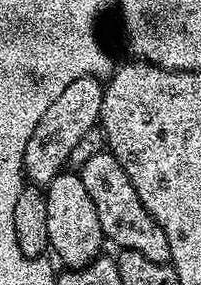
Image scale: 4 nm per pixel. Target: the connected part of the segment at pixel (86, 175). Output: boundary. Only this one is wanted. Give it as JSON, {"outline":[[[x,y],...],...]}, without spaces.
{"outline":[[[108,150],[95,154],[83,162],[79,170],[83,187],[91,194],[91,202],[95,202],[95,211],[99,213],[99,226],[110,241],[117,243],[118,249],[139,250],[151,262],[168,264],[171,261],[171,242],[167,242],[167,234],[147,214],[147,206],[139,202],[139,194],[135,194],[135,186],[131,186],[131,178],[127,178],[127,170],[119,166],[119,162]]]}

